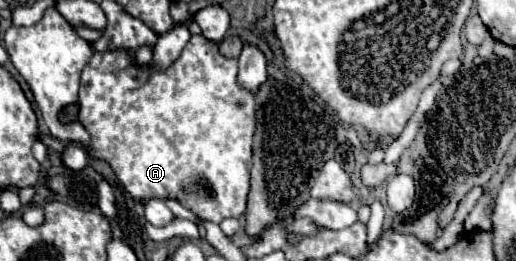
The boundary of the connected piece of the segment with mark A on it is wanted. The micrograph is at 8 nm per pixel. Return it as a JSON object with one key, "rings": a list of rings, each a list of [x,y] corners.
{"rings":[[[202,34],[192,36],[188,44],[184,46],[180,58],[164,72],[154,72],[150,68],[136,68],[128,54],[122,52],[106,52],[106,54],[96,54],[88,62],[88,66],[82,72],[82,82],[80,82],[80,114],[78,114],[80,124],[88,130],[92,144],[90,144],[90,156],[106,160],[122,186],[134,196],[136,200],[150,200],[150,198],[176,198],[182,206],[190,208],[196,212],[200,218],[210,220],[220,224],[224,218],[240,218],[246,210],[246,194],[250,188],[248,182],[248,172],[252,166],[252,134],[256,126],[256,104],[254,104],[254,92],[238,86],[238,60],[236,58],[226,58],[220,54],[218,44],[206,40]]]}

